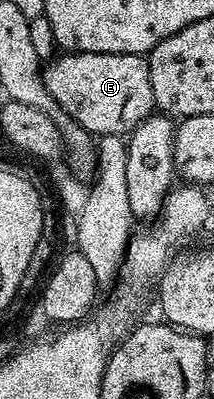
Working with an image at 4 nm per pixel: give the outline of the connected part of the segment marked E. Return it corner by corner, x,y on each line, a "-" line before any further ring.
63,52
58,56
42,67
43,84
59,109
70,114
75,123
93,136
127,136
137,124
151,117
155,101
144,55

